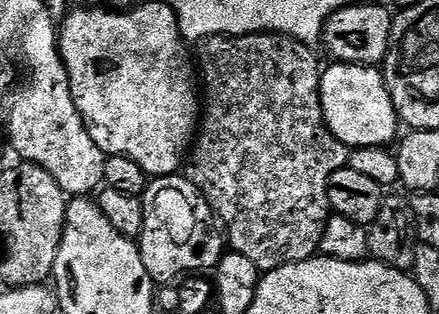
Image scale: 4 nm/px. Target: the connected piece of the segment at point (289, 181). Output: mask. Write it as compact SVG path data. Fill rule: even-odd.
M279 33L211 35L198 50L202 118L190 151L188 178L216 212L231 250L233 247L239 258L249 259L262 273L313 258L330 218L328 182L336 170L349 166L350 154L350 148L334 137L324 120L320 104L322 63L316 60L317 52Z

